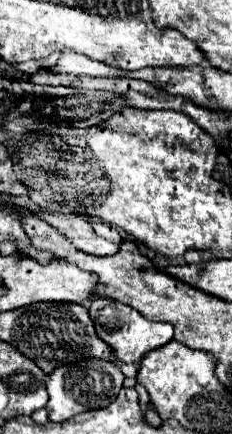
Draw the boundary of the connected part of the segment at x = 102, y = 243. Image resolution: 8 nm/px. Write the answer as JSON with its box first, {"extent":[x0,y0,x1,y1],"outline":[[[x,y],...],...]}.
{"extent":[35,213,117,255],"outline":[[[35,213],[37,217],[49,221],[53,227],[57,227],[61,233],[69,237],[69,241],[91,255],[113,255],[117,253],[117,245],[99,237],[87,219],[77,219],[75,213],[71,215],[53,215],[53,213]]]}

